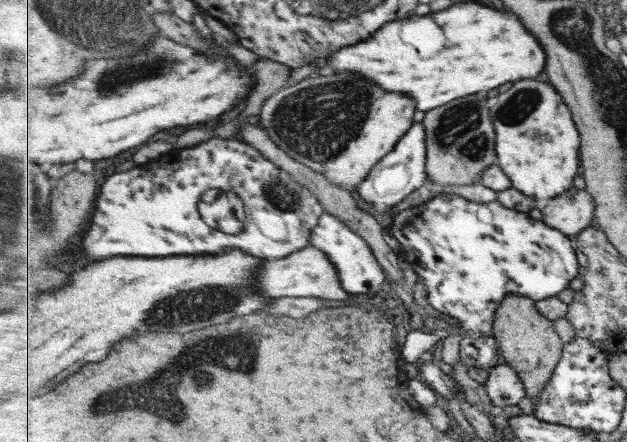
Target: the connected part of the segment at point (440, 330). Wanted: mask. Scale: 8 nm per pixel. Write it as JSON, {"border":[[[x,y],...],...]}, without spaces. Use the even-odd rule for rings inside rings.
{"border":[[[457,194],[450,195],[438,195],[430,201],[421,203],[415,206],[403,206],[401,212],[394,217],[394,221],[391,225],[391,232],[397,238],[400,247],[400,257],[404,261],[410,262],[416,269],[416,272],[420,275],[420,278],[424,280],[424,284],[427,285],[429,302],[431,306],[442,313],[450,317],[450,320],[435,319],[431,321],[432,331],[441,338],[448,338],[451,336],[450,328],[456,328],[456,330],[464,330],[464,337],[482,338],[484,334],[495,330],[495,323],[497,321],[497,310],[502,306],[502,302],[510,296],[510,294],[518,294],[518,296],[526,296],[526,298],[532,298],[532,300],[546,300],[557,297],[560,292],[570,289],[570,284],[574,278],[580,278],[580,260],[578,260],[578,254],[576,254],[576,248],[574,242],[570,240],[567,234],[564,234],[562,230],[558,228],[552,228],[549,224],[546,224],[544,220],[536,220],[530,216],[530,213],[520,212],[511,208],[508,208],[505,204],[502,204],[499,200],[491,201],[490,203],[480,203],[468,200],[464,196]]]}

